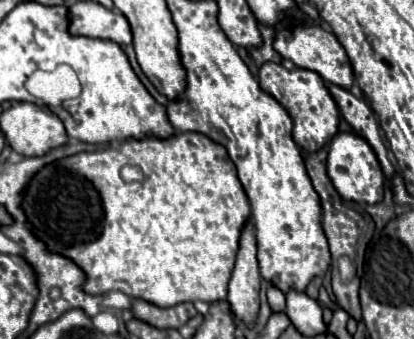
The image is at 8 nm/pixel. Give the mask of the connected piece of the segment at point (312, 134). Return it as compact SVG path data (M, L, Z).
M265 63L259 69L259 85L263 91L267 91L271 97L275 97L291 115L293 119L293 139L295 143L307 151L315 153L321 147L325 147L339 131L339 109L333 97L329 95L323 79L309 69L287 69L279 63Z

